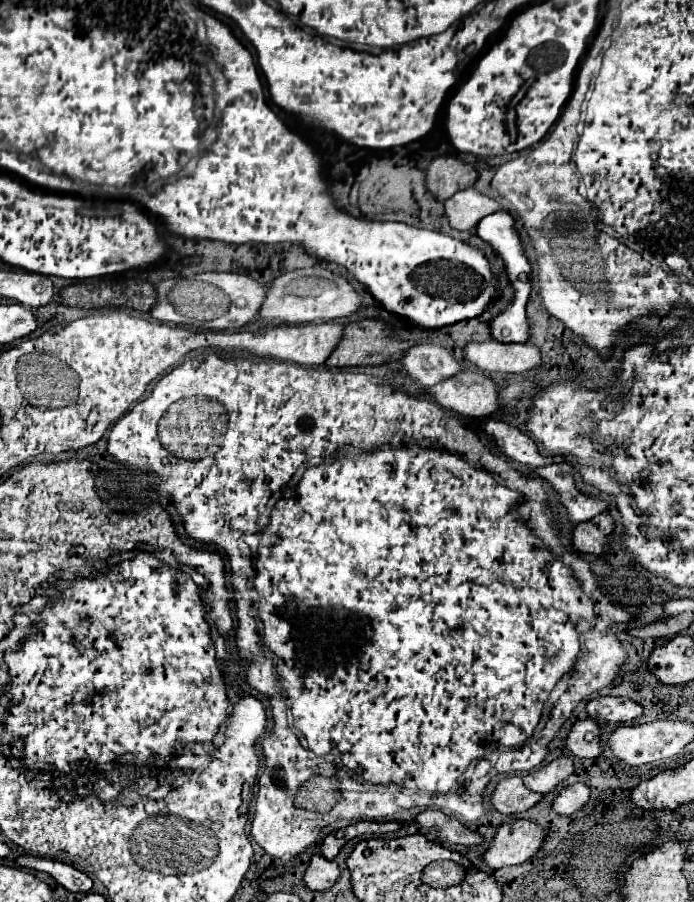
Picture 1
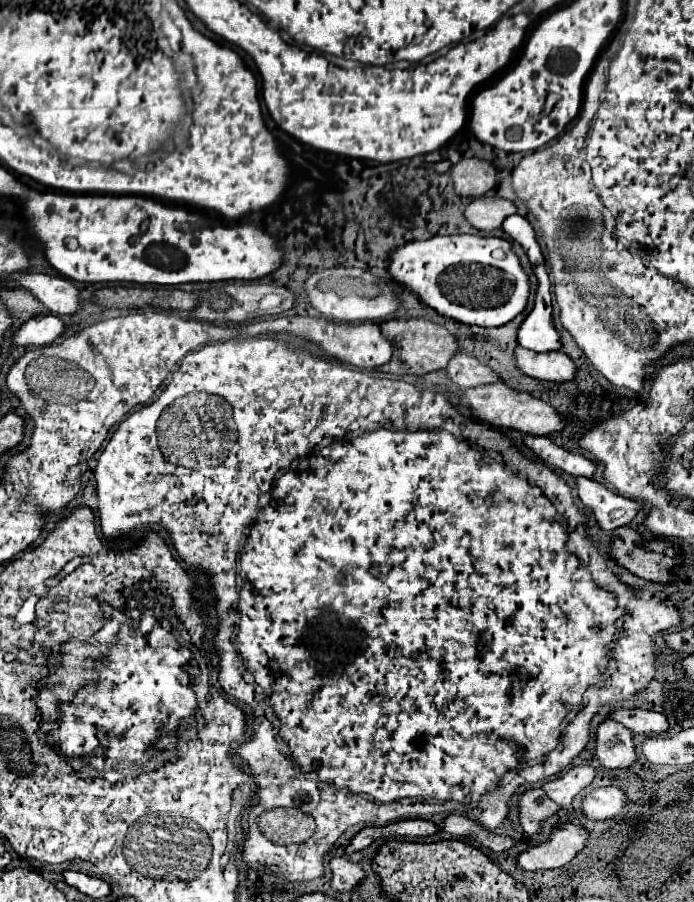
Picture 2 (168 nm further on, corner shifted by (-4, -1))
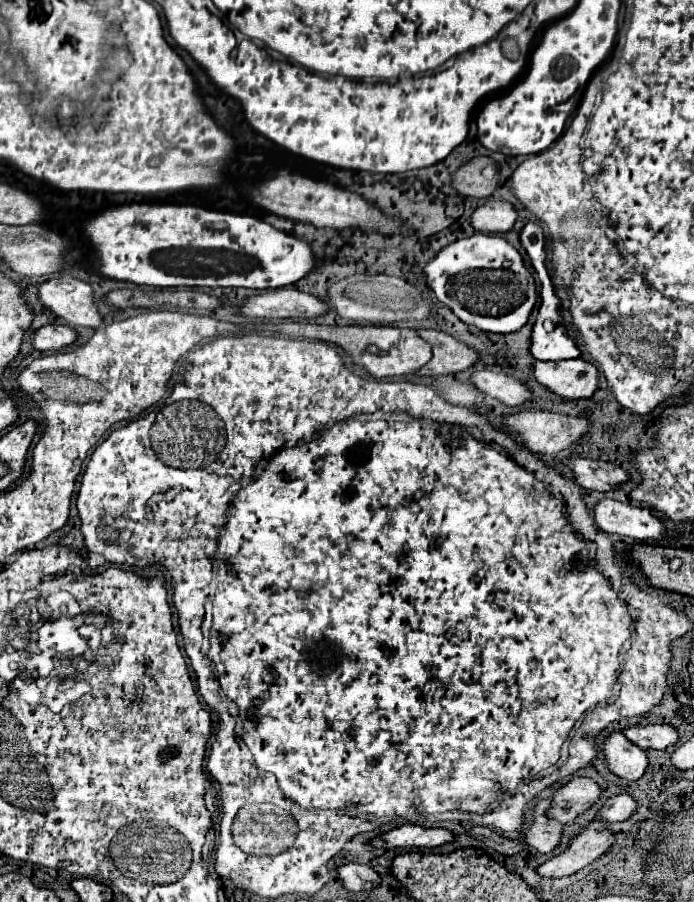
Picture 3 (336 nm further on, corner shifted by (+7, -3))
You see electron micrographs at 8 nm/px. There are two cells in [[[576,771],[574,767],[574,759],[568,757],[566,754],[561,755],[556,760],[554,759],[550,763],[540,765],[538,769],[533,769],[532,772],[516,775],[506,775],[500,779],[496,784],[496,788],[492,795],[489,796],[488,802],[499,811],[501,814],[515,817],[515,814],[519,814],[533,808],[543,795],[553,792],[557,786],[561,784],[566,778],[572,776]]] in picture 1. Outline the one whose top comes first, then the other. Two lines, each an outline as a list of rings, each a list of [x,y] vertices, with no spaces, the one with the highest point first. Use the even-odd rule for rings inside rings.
[[[565,754],[544,764],[544,766],[540,765],[538,769],[533,769],[532,772],[522,774],[522,779],[528,790],[546,795],[553,792],[561,782],[572,776],[575,771],[574,759]]]
[[[522,774],[506,775],[496,784],[488,802],[501,814],[515,817],[533,808],[541,798],[542,794],[528,790],[522,779]]]

